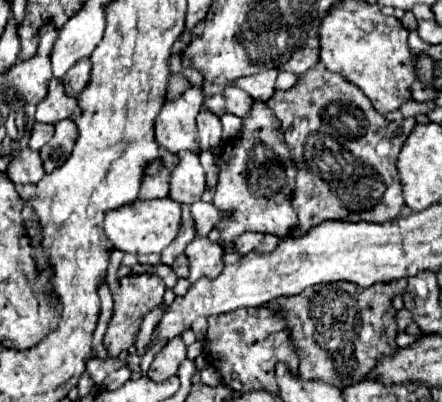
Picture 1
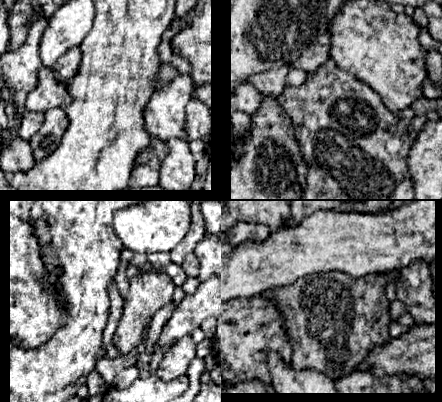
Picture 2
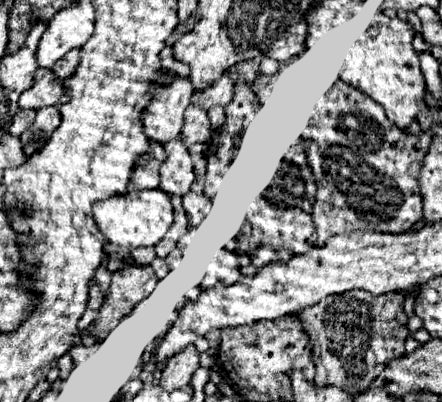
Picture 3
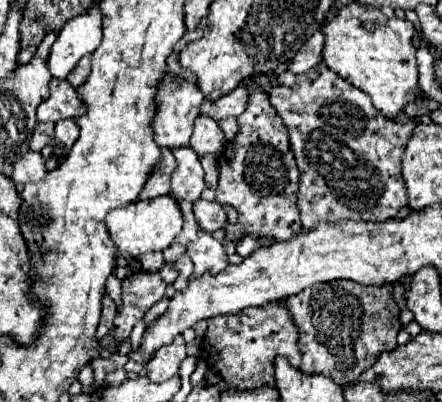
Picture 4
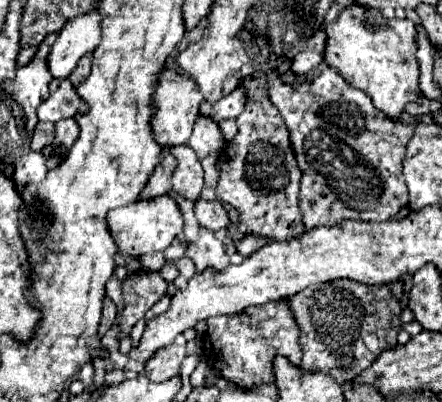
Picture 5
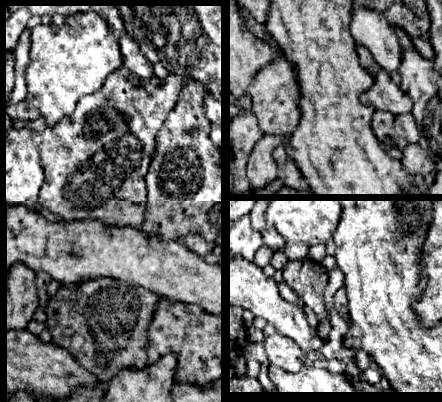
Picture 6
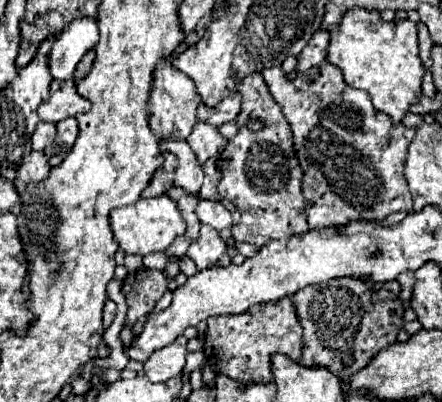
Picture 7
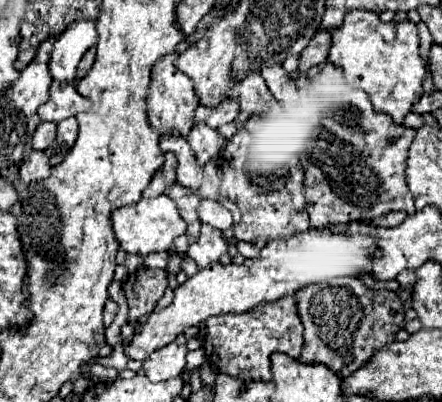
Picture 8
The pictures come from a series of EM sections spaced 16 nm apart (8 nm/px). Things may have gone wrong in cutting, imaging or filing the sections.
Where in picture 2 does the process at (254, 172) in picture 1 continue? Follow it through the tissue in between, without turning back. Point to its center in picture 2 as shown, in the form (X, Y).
(267, 174)

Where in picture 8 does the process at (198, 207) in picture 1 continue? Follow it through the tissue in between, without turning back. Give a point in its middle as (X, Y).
(211, 211)

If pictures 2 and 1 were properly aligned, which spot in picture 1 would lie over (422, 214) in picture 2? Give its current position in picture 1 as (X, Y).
(430, 223)

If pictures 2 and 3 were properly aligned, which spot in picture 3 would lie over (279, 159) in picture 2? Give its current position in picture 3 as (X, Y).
(287, 175)

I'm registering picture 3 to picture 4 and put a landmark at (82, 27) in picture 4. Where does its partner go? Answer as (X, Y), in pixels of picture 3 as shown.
(72, 20)

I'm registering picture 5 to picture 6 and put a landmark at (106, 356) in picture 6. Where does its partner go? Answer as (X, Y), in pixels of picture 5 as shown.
(342, 356)

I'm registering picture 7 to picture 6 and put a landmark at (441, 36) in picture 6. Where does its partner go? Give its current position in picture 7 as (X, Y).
(8, 44)

